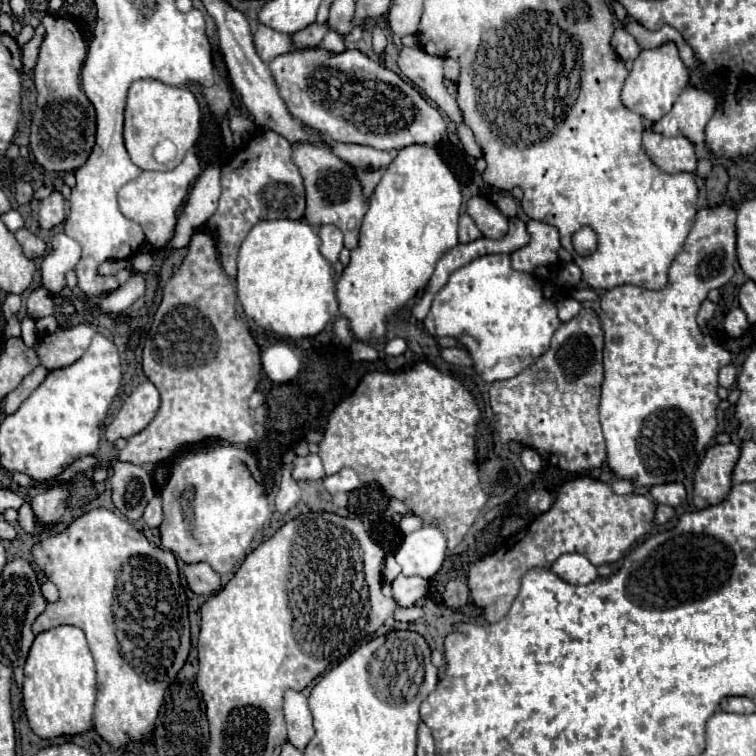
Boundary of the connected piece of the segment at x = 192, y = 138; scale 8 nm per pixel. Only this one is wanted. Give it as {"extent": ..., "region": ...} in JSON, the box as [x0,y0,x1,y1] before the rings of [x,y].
{"extent":[125,79,201,169],"region":[[[153,79],[135,81],[127,95],[127,109],[125,109],[125,147],[131,155],[131,161],[141,169],[165,169],[153,157],[155,145],[169,139],[177,147],[175,161],[181,163],[185,153],[195,145],[201,131],[201,109],[195,95],[189,89],[179,89],[173,85],[165,85]]]}

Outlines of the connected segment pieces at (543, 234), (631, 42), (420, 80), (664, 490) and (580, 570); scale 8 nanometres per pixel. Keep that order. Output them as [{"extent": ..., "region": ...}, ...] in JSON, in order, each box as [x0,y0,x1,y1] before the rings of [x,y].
[{"extent":[511,220,559,273],"region":[[[529,220],[526,228],[531,236],[531,243],[521,247],[519,251],[511,253],[513,269],[533,273],[535,267],[539,267],[539,265],[557,263],[557,251],[559,251],[557,229],[537,220]]]},{"extent":[611,29,641,63],"region":[[[615,29],[611,45],[613,45],[617,57],[621,61],[625,61],[625,63],[631,63],[639,55],[639,51],[641,51],[637,41],[635,41],[635,37],[631,37],[625,29]]]},{"extent":[397,47,481,159],"region":[[[403,47],[397,63],[399,63],[401,73],[407,75],[419,89],[423,89],[425,95],[431,97],[439,105],[439,109],[455,123],[457,135],[459,135],[465,151],[471,157],[479,159],[481,149],[475,143],[475,137],[473,137],[471,129],[465,125],[463,113],[461,113],[457,101],[447,93],[447,87],[443,83],[443,59],[435,57],[435,55],[429,55],[423,49]]]},{"extent":[651,483,687,507],"region":[[[661,483],[661,485],[651,487],[651,495],[653,495],[653,499],[657,503],[677,507],[677,505],[681,505],[685,501],[687,491],[685,491],[683,483]]]},{"extent":[553,553,597,585],"region":[[[565,553],[561,555],[553,565],[553,573],[565,579],[567,583],[573,585],[587,585],[597,579],[597,569],[595,565],[589,563],[589,559],[581,553]]]}]

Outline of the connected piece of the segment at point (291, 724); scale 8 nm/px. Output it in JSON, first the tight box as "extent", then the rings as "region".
{"extent":[283,689,313,749],"region":[[[287,689],[285,691],[285,703],[283,703],[283,711],[285,711],[285,721],[287,721],[287,733],[289,733],[289,741],[297,747],[297,749],[305,749],[307,741],[313,737],[313,719],[311,719],[311,711],[307,705],[307,697],[301,691],[295,689]]]}

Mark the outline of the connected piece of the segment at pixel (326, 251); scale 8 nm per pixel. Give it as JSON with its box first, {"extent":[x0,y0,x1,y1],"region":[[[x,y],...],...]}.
{"extent":[319,225,343,263],"region":[[[321,225],[319,237],[321,237],[323,257],[327,257],[327,261],[335,263],[339,259],[339,251],[343,249],[343,233],[335,225]]]}

